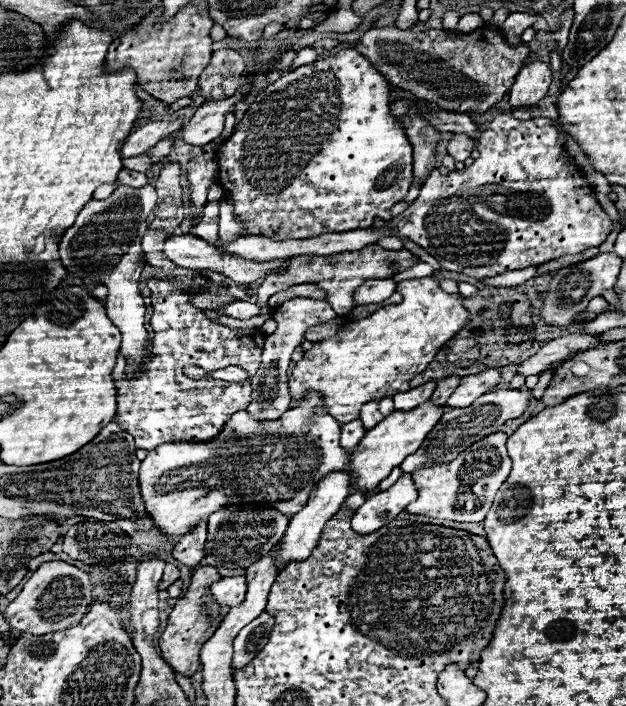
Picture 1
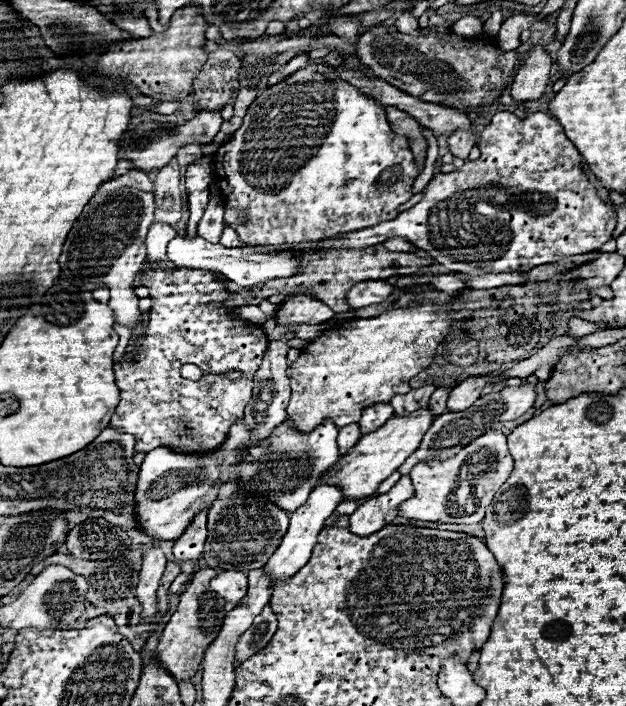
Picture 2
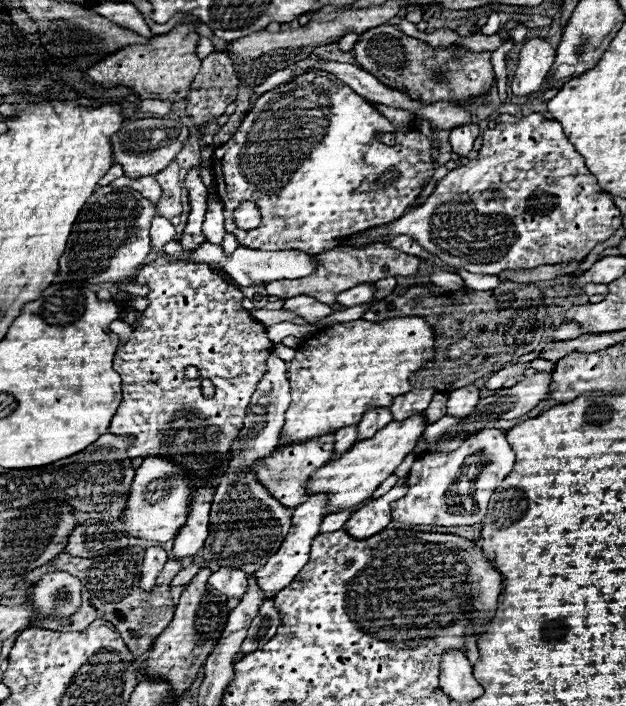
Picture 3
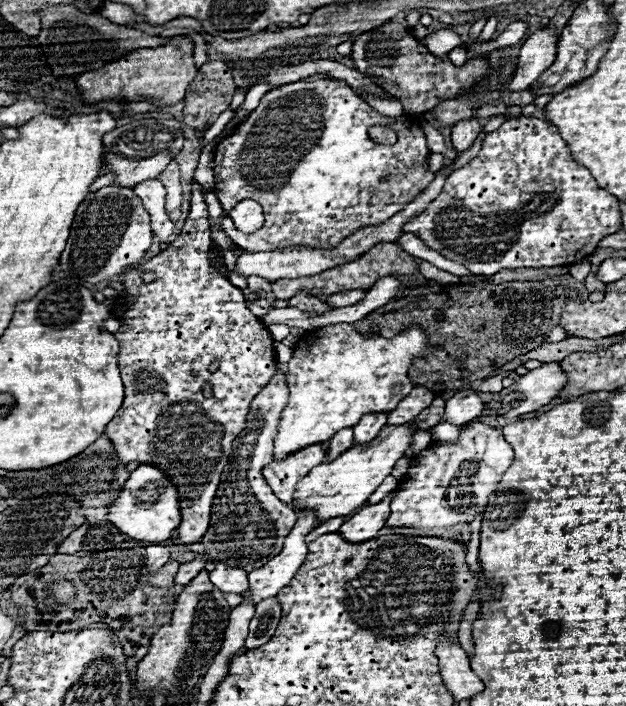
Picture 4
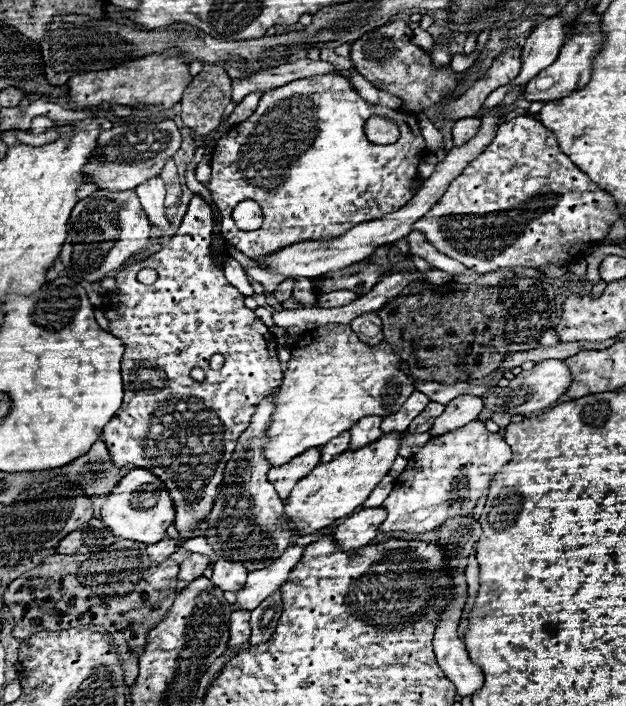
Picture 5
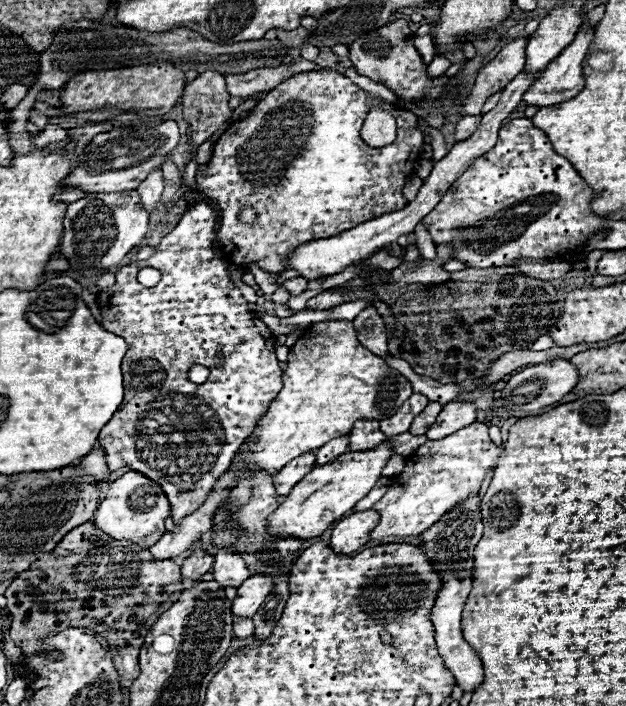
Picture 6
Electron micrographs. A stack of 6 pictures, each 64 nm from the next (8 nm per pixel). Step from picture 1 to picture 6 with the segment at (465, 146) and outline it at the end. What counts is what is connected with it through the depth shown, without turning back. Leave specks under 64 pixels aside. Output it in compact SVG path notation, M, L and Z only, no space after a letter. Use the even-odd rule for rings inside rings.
M464 116L458 126L456 126L456 140L464 140L464 138L470 138L470 134L478 128L480 124L480 116Z

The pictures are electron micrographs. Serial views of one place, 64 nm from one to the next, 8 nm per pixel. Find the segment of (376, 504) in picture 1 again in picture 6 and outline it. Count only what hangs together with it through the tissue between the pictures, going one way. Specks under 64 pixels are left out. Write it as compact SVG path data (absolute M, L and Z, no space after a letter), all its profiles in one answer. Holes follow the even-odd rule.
M374 510L366 512L354 512L352 516L342 518L334 528L330 536L330 546L338 554L350 554L360 550L362 544L366 544L372 532L372 526L376 524L378 516Z

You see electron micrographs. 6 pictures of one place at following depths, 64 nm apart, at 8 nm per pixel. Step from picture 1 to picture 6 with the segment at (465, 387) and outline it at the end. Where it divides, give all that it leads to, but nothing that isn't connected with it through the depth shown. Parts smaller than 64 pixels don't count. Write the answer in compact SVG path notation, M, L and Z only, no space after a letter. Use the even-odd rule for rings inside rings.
M450 402L442 408L436 422L428 428L428 440L440 440L448 434L454 434L460 428L470 426L476 420L476 406L470 402Z

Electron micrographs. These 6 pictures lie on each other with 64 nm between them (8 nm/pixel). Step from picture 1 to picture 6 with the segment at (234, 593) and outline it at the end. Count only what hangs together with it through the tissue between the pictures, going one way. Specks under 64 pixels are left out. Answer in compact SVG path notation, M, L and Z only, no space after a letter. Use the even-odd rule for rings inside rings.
M220 548L216 550L216 562L214 562L214 580L220 582L224 588L226 586L236 586L242 584L250 572L246 568L246 562L238 556L238 554L232 554L230 550L226 548Z

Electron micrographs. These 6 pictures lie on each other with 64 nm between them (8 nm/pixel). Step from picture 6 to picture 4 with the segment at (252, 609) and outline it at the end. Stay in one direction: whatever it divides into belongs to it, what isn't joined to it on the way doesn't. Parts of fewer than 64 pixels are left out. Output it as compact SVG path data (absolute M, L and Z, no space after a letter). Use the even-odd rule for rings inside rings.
M310 510L298 512L296 526L288 534L284 550L276 558L272 558L266 566L248 572L250 588L246 596L250 598L252 604L258 604L264 598L272 598L284 586L288 586L296 570L302 566L304 556L308 554L308 544L304 542L304 538L312 528L314 528L314 514Z

